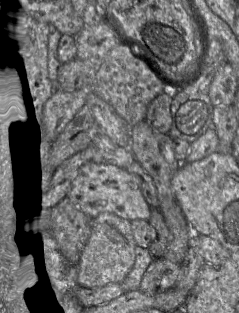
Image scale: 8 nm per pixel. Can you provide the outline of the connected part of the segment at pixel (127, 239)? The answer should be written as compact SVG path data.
M100 213L91 219L91 234L76 265L77 285L96 288L110 283L122 283L134 265L136 246L130 221L111 213Z

